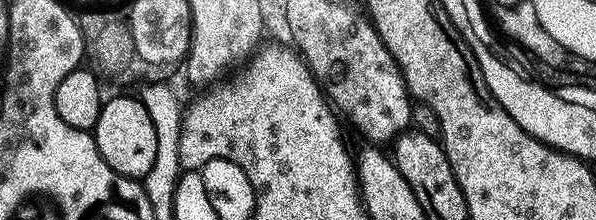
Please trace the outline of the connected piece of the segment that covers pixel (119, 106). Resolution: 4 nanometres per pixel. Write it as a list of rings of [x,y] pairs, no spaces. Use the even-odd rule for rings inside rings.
[[[137,95],[114,96],[111,100],[109,97],[102,105],[92,135],[104,162],[121,176],[145,178],[152,170],[152,162],[156,162],[156,126],[152,126],[152,117]]]

